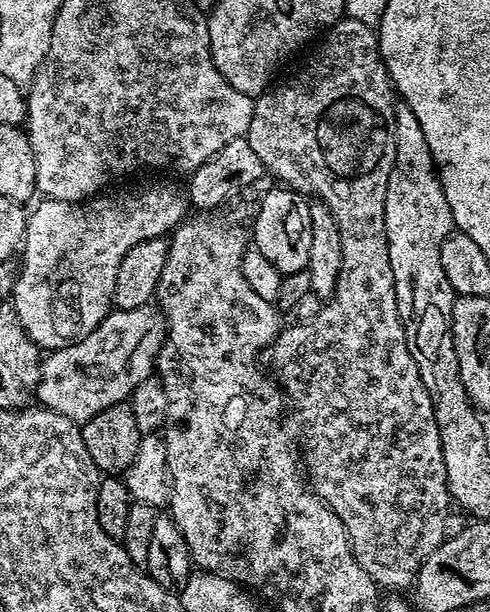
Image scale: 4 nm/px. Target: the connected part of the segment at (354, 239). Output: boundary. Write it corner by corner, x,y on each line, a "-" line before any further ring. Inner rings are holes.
347,17
340,19
334,26
323,32
322,38
315,47
316,52
285,83
278,84
277,82
269,86
268,90
263,91
261,95
255,96
246,138
250,149
258,153
269,176
273,175
283,186
298,191
305,197
315,197
319,202
325,203
330,213
334,213
334,221
338,221
338,229
342,233
342,269
338,273
338,285
334,293
326,300
313,320
300,321
296,323
297,327
285,326
281,330
284,339
288,339
288,351
296,351
296,355
300,355
298,373
294,376
300,380
300,383
292,379
287,384
286,391
290,396
291,406
292,403
296,406
296,415
304,426
302,463
306,468
308,486
336,514
338,521
342,521
358,565
370,576
377,588
389,587
392,593
400,593
403,592
400,591
403,587
411,588
415,584
416,575
422,569
426,557
430,557
430,553
434,553
434,549
438,549
438,545
444,542
446,532
449,530
447,527
450,496
446,465
442,457
442,445
438,437
438,425
434,417
430,393
426,385
422,385
422,377
418,373
418,365
408,348
406,333
398,313
398,297
394,293
394,269
390,269
390,249
386,241
386,185
390,181
390,173
394,165
394,117
398,99
394,94
392,79
388,75
384,58
380,56
380,40
377,32
362,21

